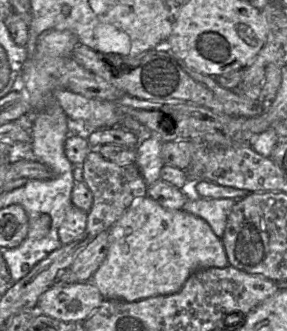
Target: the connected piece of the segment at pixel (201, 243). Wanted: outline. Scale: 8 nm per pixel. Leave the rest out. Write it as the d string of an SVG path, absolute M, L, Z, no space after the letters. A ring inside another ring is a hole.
M148 195L135 201L108 232L107 255L90 280L104 299L133 302L158 295L172 295L181 290L195 271L229 265L221 239L204 219L184 209L166 209Z

